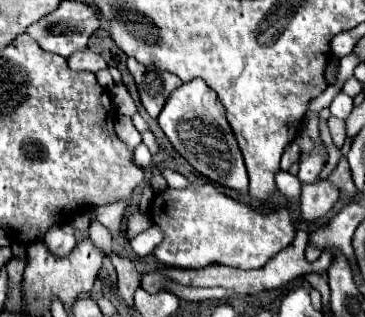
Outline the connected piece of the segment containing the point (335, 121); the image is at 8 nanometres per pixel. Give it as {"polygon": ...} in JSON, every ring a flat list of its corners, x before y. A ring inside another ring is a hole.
{"polygon":[[331,116,327,120,329,130,333,139,334,144,337,148,341,148,345,142,346,131,345,122,336,117]]}

